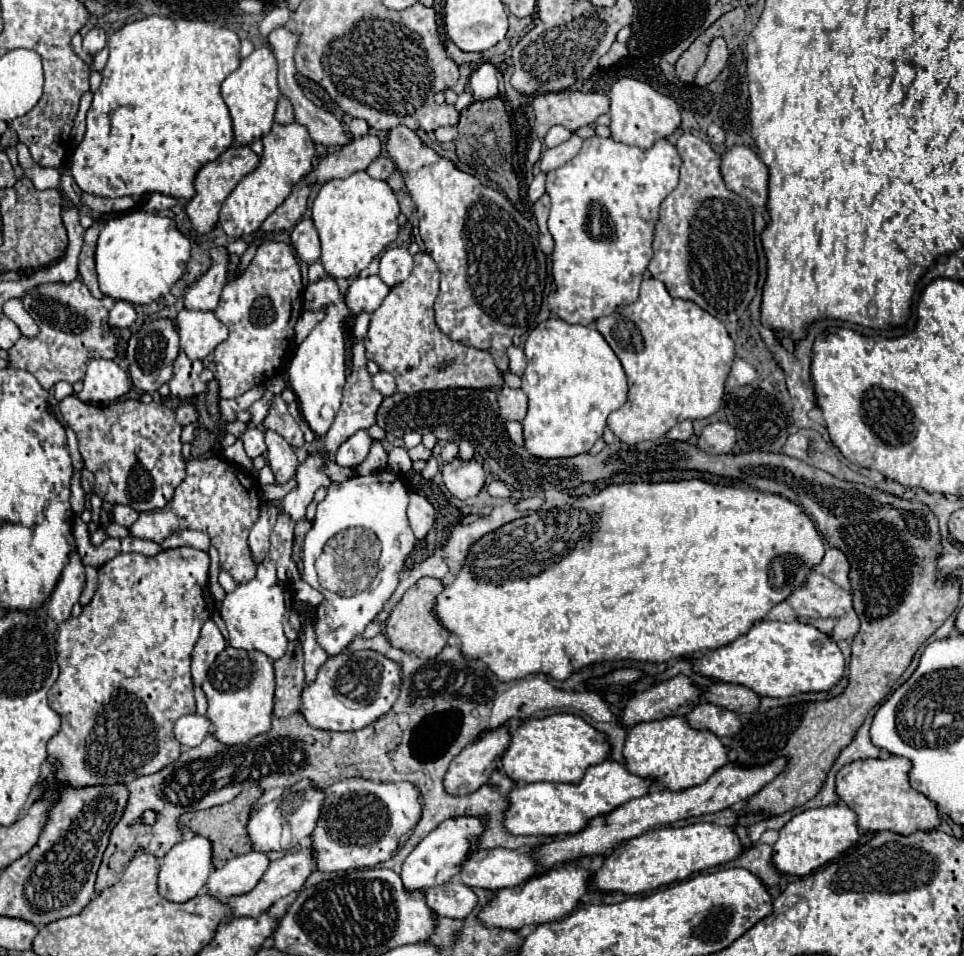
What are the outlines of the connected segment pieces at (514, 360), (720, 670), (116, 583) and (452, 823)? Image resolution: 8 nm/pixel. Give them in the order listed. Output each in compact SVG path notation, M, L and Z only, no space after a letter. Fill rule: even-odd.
M510 347L508 349L508 359L510 359L510 371L512 373L516 373L518 377L522 377L524 375L524 369L526 369L526 355L524 355L524 351L522 351L522 347Z
M758 621L756 625L752 625L752 629L746 635L742 635L736 641L732 641L724 647L718 647L718 649L710 651L708 655L696 659L694 671L700 675L706 675L706 677L726 681L726 683L738 683L738 685L752 687L760 697L792 697L798 693L830 691L840 681L840 677L844 673L844 657L842 657L840 647L836 645L836 641L830 635L818 631L816 627L812 627L808 623Z
M178 547L178 549L166 549L154 557L146 557L140 553L122 553L98 567L98 589L92 601L84 607L82 615L78 619L70 617L66 623L60 623L56 629L56 663L60 667L60 675L52 689L48 691L48 705L60 715L62 727L58 733L48 741L48 761L56 769L54 779L60 785L68 787L90 787L90 785L116 785L116 783L130 783L136 777L152 775L168 765L172 765L180 753L182 745L174 739L172 727L174 721L186 713L196 711L196 701L192 693L192 677L190 677L190 653L194 649L194 643L198 641L202 623L208 621L216 609L216 603L208 591L208 565L210 557L204 551L192 549L192 547Z
M460 815L460 817L450 817L450 819L442 821L406 857L402 873L400 873L400 877L404 881L404 887L408 891L416 891L416 889L424 891L428 887L442 885L442 883L450 881L460 871L460 867L466 861L472 845L476 843L476 847L478 847L478 839L480 839L484 827L486 827L484 819L482 817L472 817L472 815Z

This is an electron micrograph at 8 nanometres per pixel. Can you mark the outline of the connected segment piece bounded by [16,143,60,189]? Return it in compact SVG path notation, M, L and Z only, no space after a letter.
M18 143L16 149L18 149L18 161L24 169L24 175L34 183L36 189L60 189L60 171L58 169L40 167L30 157L30 151L24 143Z

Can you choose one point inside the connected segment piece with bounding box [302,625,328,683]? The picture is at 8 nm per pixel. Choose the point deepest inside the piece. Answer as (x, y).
(313, 655)

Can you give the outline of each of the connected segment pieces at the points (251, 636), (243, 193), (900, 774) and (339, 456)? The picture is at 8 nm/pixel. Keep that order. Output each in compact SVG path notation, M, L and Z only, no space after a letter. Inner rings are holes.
M270 561L258 565L258 573L250 583L238 585L236 591L228 593L220 605L222 619L228 629L228 643L236 649L258 649L270 659L280 659L286 653L288 639L284 637L282 621L286 613L284 587L278 583L276 567Z
M274 123L270 133L262 137L262 143L264 143L264 153L260 167L250 175L246 175L222 205L220 225L228 237L248 237L254 231L258 231L262 221L276 207L284 203L292 187L312 169L312 159L316 153L314 143L306 127L302 127L300 123L292 123L292 125Z
M890 755L886 759L860 759L838 771L836 791L840 801L856 811L860 831L894 831L898 835L910 835L914 831L930 831L940 827L936 803L910 787L910 769L912 763L908 759Z
M358 431L354 433L346 443L340 445L340 449L336 451L334 455L334 461L340 465L340 467L358 467L366 457L368 457L368 451L370 447L374 445L376 441L368 435L368 431Z

